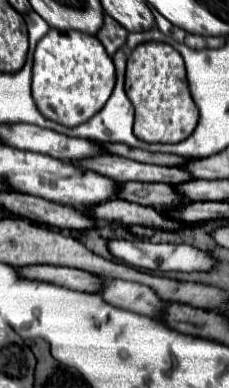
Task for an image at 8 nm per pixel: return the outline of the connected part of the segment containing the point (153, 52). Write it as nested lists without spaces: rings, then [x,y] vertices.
[[[148,41],[132,49],[126,65],[126,95],[136,109],[134,135],[146,143],[178,143],[190,137],[198,123],[198,109],[188,91],[184,61],[172,45]]]

